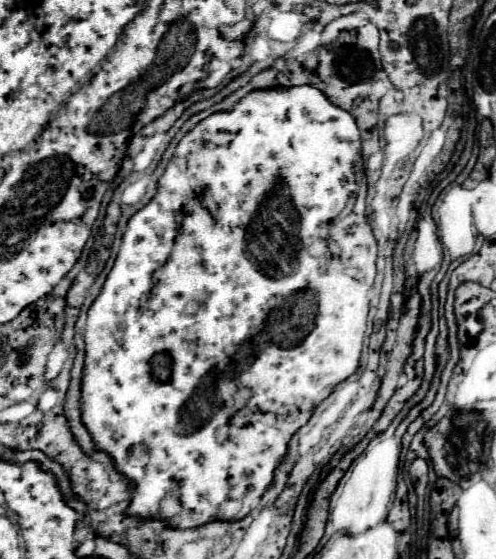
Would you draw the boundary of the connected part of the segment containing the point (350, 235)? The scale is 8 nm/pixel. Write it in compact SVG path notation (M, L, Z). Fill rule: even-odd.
M300 85L300 87L290 87L290 89L276 87L276 89L268 89L268 91L252 91L252 93L248 93L244 99L240 99L240 101L234 105L232 111L214 113L214 115L210 115L208 119L204 119L204 123L208 125L208 131L210 131L210 133L216 133L216 131L230 133L230 135L232 135L232 141L230 141L228 145L208 145L208 143L206 143L206 145L196 145L198 147L186 155L188 159L186 164L187 174L184 173L184 171L180 171L180 169L176 167L176 163L170 163L170 165L166 167L164 175L162 175L160 181L158 181L158 195L156 195L144 209L140 209L136 215L132 215L130 219L134 219L134 223L138 223L138 215L142 215L142 211L178 211L178 209L184 209L184 217L182 217L180 225L174 227L174 215L172 215L170 219L142 219L142 223L150 223L150 227L154 227L154 231L124 231L124 235L130 235L130 247L120 247L118 257L116 257L116 261L114 261L114 267L112 267L112 271L110 271L110 275L108 275L108 279L106 279L106 283L104 283L104 287L102 287L102 293L98 295L98 299L92 303L92 307L90 307L90 311L88 311L88 323L86 323L86 331L84 331L84 341L86 341L86 361L84 361L84 377L82 377L82 399L80 399L82 421L84 421L84 425L88 427L92 439L94 439L96 449L106 451L106 453L116 461L116 469L118 469L120 473L124 473L124 475L126 475L130 481L134 481L134 485L136 485L136 489L134 489L134 499L132 499L132 503L130 503L130 507L128 507L126 513L128 513L128 515L138 515L138 517L168 519L168 523L170 523L172 527L176 527L176 529L198 527L198 525L204 525L204 523L208 523L208 521L214 521L214 519L224 519L224 521L230 521L230 519L242 519L242 517L246 517L252 509L258 507L258 501L260 501L262 493L264 493L266 487L272 483L272 473L274 473L274 469L278 467L280 457L286 453L286 445L288 445L290 437L294 435L296 429L300 429L300 427L308 421L308 417L310 417L310 413L312 413L312 405L324 401L324 399L332 393L332 389L334 389L338 383L342 383L344 379L348 379L348 377L358 369L360 351L362 351L362 341L364 341L364 331L366 331L368 303L370 303L370 301L368 301L368 289L372 287L374 277L376 277L376 239L374 239L372 229L370 229L370 225L368 225L368 221L366 221L366 215L364 215L366 177L364 177L362 155L360 155L360 151L362 151L362 149L360 149L360 133L358 133L358 127L356 127L354 117L352 117L348 111L344 111L344 109L332 105L332 103L326 99L326 95L324 95L322 91L318 91L316 87ZM206 187L212 189L212 197L214 197L214 201L218 203L216 217L210 213L205 205L204 189L206 189ZM350 203L352 203L352 209L350 209L350 211L352 211L352 213L350 213L352 217L348 217L346 221L336 221L336 217L338 217ZM138 243L146 243L146 255L142 255L142 247L138 247ZM154 251L158 251L158 259L150 259L150 255L154 255ZM270 343L276 343L276 345L278 345L278 353L264 353L264 347L268 347ZM220 371L226 371L230 377L238 377L238 375L242 375L242 373L250 373L250 375L270 375L270 403L266 403L266 399L262 399L262 401L256 399L256 411L250 409L250 413L246 413L246 421L242 423L244 427L240 427L238 431L230 433L228 439L226 439L226 443L222 443L222 445L216 441L216 429L218 429L218 427L216 427L216 423L212 423L212 419L214 419L214 417L218 415L218 411L224 407L224 401L222 401L222 397L218 395L218 377L220 377ZM264 415L266 415L266 427L258 427L260 421L264 421ZM168 499L170 499L172 503L174 503L176 499L180 499L180 501L176 501L178 507L172 507L172 509L160 509L162 501L168 501Z

